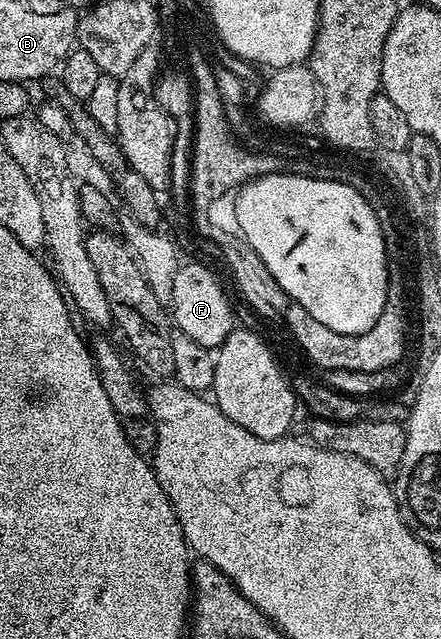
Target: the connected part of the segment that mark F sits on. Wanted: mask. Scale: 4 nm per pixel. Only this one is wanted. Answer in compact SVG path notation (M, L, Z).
M187 261L180 266L177 277L173 277L173 297L169 304L170 314L173 316L174 326L185 337L193 337L197 345L217 349L229 337L229 333L236 326L235 315L231 312L231 303L214 275L211 267L194 266Z

